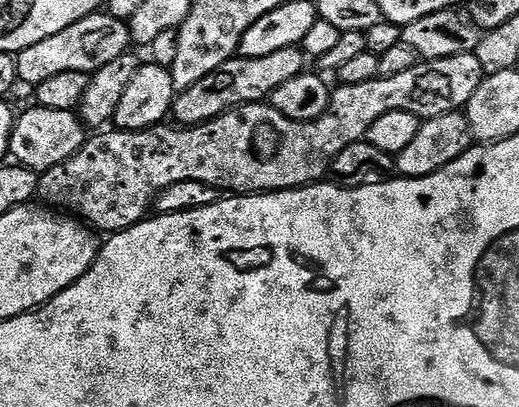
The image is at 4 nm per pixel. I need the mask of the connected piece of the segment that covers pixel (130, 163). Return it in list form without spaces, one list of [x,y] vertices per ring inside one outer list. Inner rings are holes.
[[[475,54],[428,59],[416,62],[413,69],[397,77],[364,81],[361,85],[345,83],[336,86],[331,92],[329,109],[312,123],[289,121],[289,117],[277,113],[277,109],[266,102],[261,102],[246,103],[243,107],[226,111],[199,127],[160,125],[144,131],[107,129],[92,134],[72,159],[66,159],[61,165],[53,165],[53,169],[42,172],[38,198],[44,199],[42,202],[48,208],[58,209],[90,225],[96,232],[114,233],[129,229],[148,218],[156,197],[169,189],[169,185],[177,185],[177,181],[201,181],[220,193],[236,195],[261,195],[268,191],[294,191],[296,187],[309,187],[330,172],[331,163],[341,149],[366,140],[369,128],[373,121],[377,121],[377,117],[400,111],[413,113],[422,121],[463,111],[473,93],[477,93],[477,85],[481,85],[484,77],[481,61],[477,61]]]

